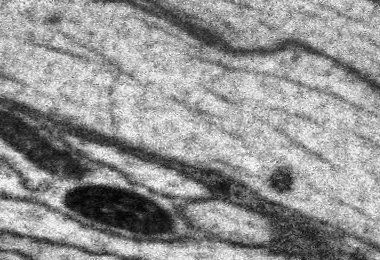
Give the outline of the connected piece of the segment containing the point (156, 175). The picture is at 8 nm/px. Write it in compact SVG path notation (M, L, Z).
M64 134L62 140L64 140L66 144L70 144L70 146L74 146L74 150L78 150L80 154L84 154L86 158L115 168L124 173L124 176L126 176L130 182L145 186L148 190L152 190L152 192L165 194L181 202L207 201L216 197L216 192L210 190L210 188L206 188L202 182L184 176L184 174L180 174L180 172L174 170L174 168L164 168L164 166L160 166L160 164L156 164L156 162L140 160L140 158L136 158L136 156L132 156L132 154L122 152L118 146L104 146L104 144L100 144L100 142L92 142L92 140L74 136L74 134Z

